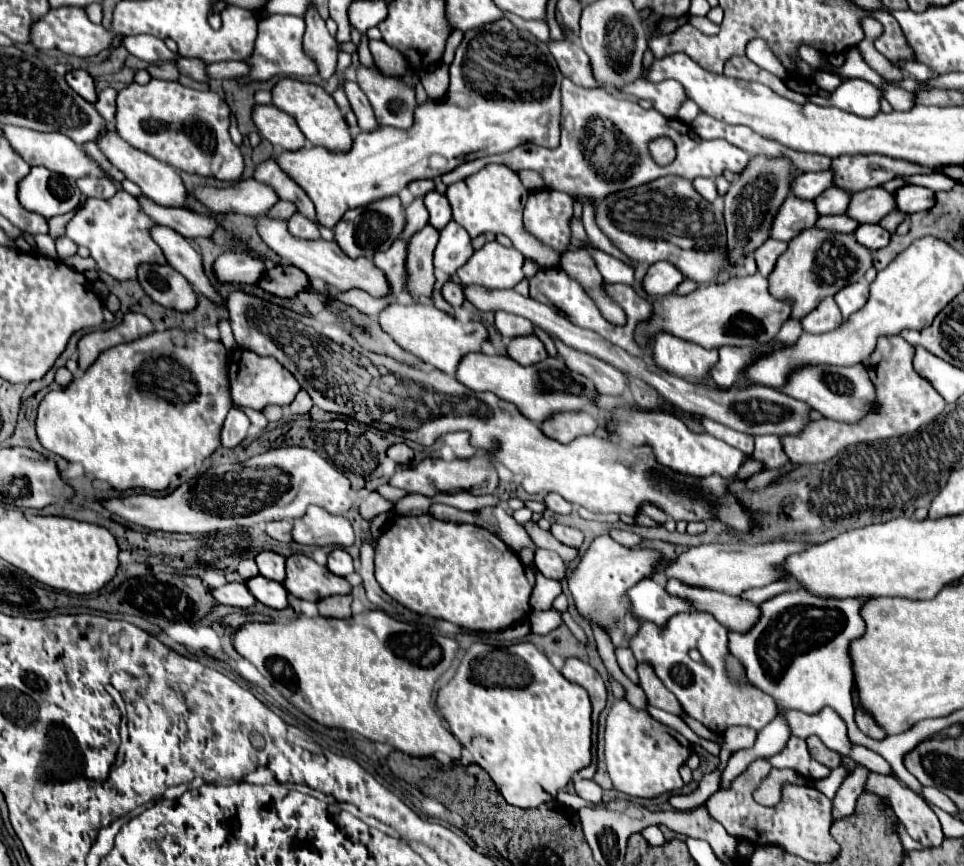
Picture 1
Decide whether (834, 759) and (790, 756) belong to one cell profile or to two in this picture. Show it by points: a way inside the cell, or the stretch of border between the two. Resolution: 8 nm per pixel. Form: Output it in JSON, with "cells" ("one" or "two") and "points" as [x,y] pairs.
{"cells":"two","points":[[810,753],[810,756],[812,756],[814,760],[817,760],[818,762],[820,762],[820,764],[827,766],[831,771]]}

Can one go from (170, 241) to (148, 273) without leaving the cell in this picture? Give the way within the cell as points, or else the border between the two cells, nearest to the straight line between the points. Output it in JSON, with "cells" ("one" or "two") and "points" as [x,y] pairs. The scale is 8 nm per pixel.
{"cells":"two","points":[[167,263],[182,274],[182,276],[185,276],[197,293]]}

